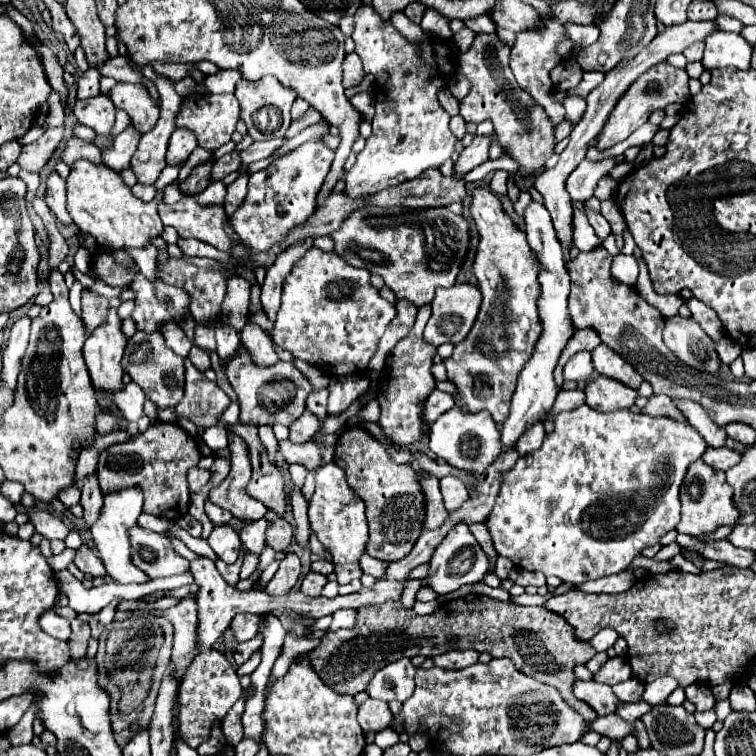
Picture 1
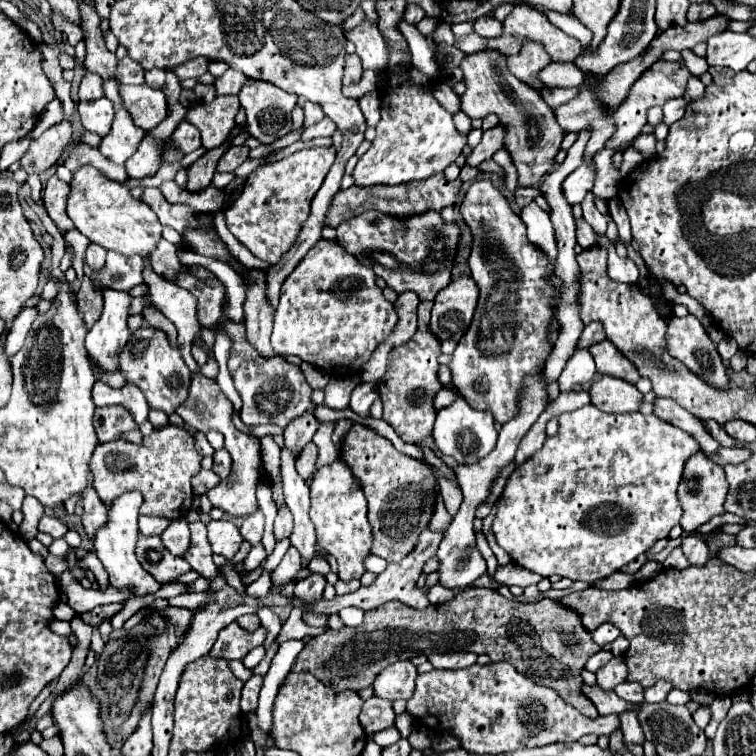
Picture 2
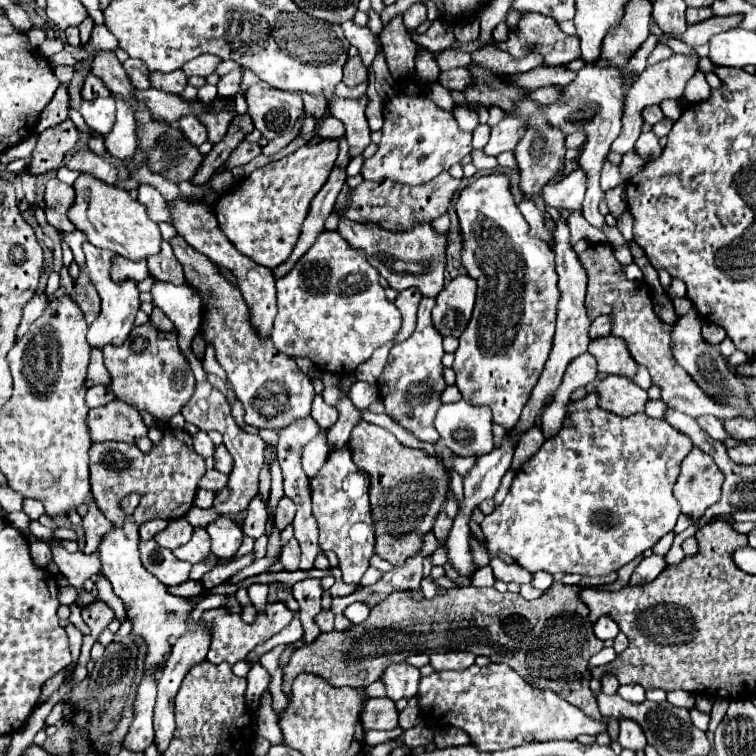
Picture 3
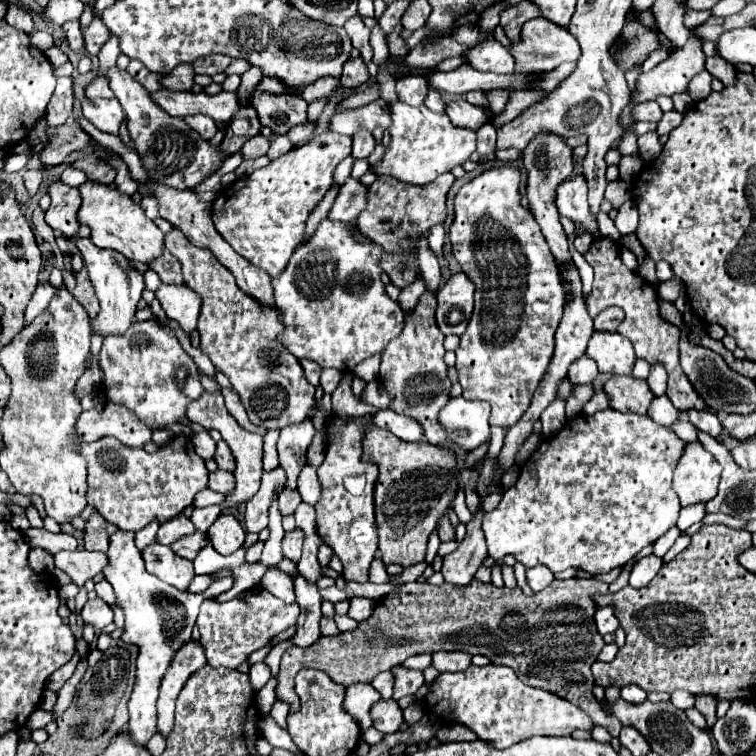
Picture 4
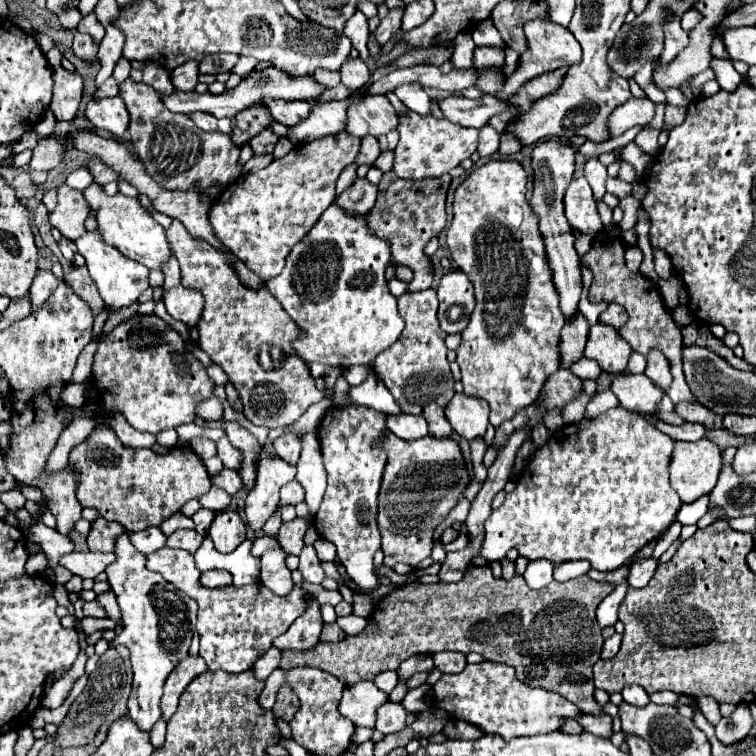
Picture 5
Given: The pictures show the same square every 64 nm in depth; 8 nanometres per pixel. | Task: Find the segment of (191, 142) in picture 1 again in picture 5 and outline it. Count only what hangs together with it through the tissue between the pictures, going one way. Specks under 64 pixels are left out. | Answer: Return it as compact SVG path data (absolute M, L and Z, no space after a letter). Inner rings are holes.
M194 112L190 114L190 118L194 120L194 124L198 128L202 128L204 132L216 132L216 126L218 126L218 120L206 112Z

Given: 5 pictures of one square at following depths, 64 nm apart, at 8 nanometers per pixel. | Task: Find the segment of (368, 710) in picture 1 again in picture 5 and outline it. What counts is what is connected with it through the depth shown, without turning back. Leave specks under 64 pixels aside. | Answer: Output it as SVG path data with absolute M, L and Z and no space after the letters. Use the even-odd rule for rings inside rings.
M388 700L376 710L376 730L382 734L400 732L402 728L406 728L406 716L408 712L402 704Z

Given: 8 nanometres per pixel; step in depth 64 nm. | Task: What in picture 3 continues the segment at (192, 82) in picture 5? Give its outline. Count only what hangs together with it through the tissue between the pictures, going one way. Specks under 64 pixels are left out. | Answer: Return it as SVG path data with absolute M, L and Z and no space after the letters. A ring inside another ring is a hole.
M174 70L170 74L164 72L150 72L150 84L158 90L166 90L166 92L182 92L186 88L186 80L188 76L182 70Z

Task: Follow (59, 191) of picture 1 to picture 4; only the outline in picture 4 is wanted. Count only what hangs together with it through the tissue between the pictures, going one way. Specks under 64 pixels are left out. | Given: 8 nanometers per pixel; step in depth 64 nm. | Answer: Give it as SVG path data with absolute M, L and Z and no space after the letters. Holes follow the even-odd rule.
M60 180L48 186L50 194L50 208L46 210L46 222L54 230L60 230L66 238L72 238L80 224L78 224L78 208L80 208L80 192L78 188L66 186Z

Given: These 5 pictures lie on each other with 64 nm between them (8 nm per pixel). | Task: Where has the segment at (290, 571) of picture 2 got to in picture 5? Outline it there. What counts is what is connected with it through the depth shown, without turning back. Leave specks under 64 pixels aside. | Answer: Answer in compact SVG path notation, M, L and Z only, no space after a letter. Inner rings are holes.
M296 518L292 522L286 522L280 526L278 542L286 554L300 556L300 550L304 548L304 534L308 530L308 524L302 518Z

